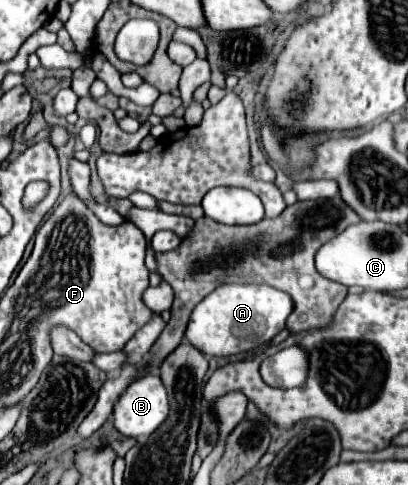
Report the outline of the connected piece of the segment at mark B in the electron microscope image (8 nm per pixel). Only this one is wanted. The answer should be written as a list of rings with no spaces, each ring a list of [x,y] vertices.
[[[150,373],[150,375],[138,377],[120,395],[120,399],[114,407],[114,425],[126,437],[134,437],[134,439],[140,437],[140,435],[150,437],[168,419],[168,413],[170,413],[170,403],[168,403],[166,387],[162,385],[162,381],[156,373]]]

